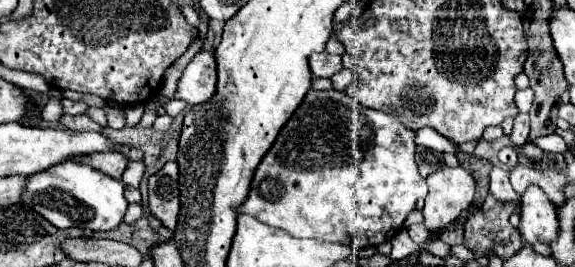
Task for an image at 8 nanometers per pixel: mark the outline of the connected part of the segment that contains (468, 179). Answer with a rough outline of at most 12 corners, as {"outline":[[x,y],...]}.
{"outline":[[462,167],[428,175],[428,231],[456,221],[476,183]]}

